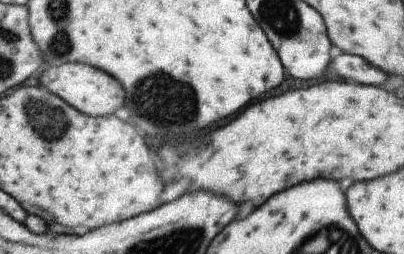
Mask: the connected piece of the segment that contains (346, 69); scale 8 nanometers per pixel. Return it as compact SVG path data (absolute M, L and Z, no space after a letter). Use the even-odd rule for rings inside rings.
M336 48L332 54L330 70L334 70L336 76L340 76L342 80L350 80L350 82L358 82L358 84L382 86L388 80L388 76L382 70L372 68L372 64L366 64L360 56L348 56Z

